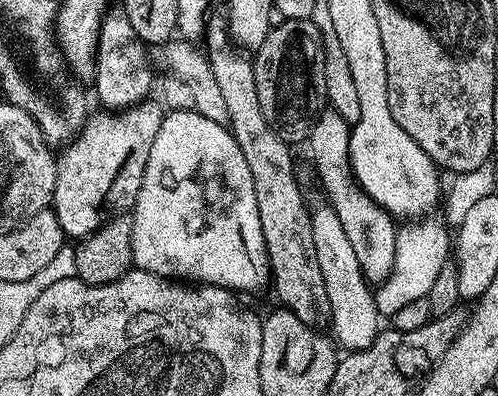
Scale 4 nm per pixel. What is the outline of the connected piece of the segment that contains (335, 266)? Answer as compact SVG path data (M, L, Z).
M329 206L311 212L313 247L317 249L317 262L321 265L321 278L325 278L325 294L329 294L329 321L333 340L340 349L364 348L375 341L381 331L381 317L375 305L375 293L361 274L361 266L337 214Z

